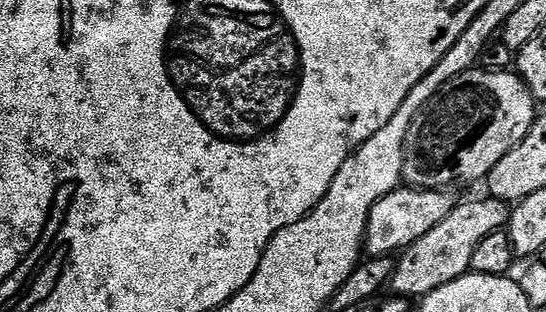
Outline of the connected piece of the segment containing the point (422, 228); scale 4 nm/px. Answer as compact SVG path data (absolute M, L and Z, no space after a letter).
M399 185L397 190L388 192L370 209L366 221L364 250L370 256L394 256L406 250L420 236L428 236L440 220L450 215L456 205L453 193L444 190L417 190L415 186Z

